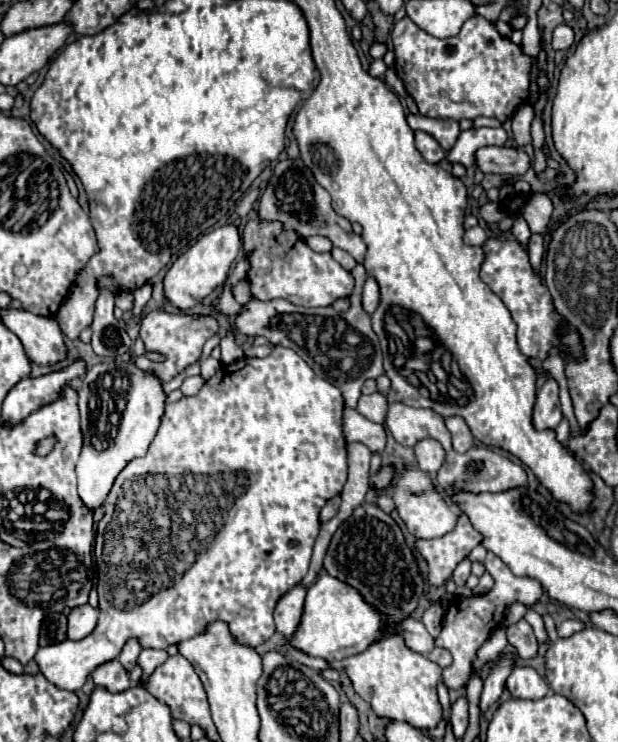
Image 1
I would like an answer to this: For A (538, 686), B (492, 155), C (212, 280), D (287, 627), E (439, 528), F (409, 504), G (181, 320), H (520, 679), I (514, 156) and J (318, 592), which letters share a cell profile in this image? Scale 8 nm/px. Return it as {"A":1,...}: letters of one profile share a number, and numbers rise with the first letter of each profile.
{"A":1,"B":2,"C":3,"D":4,"E":5,"F":5,"G":6,"H":1,"I":2,"J":7}

